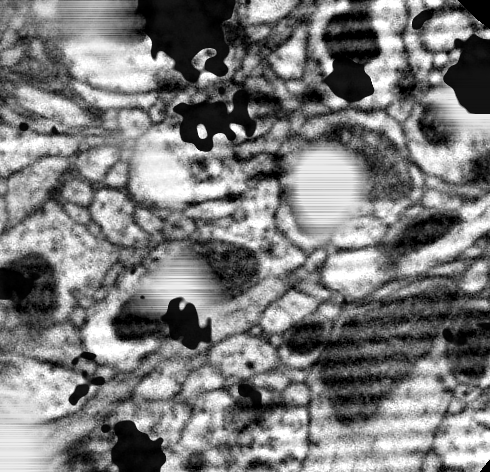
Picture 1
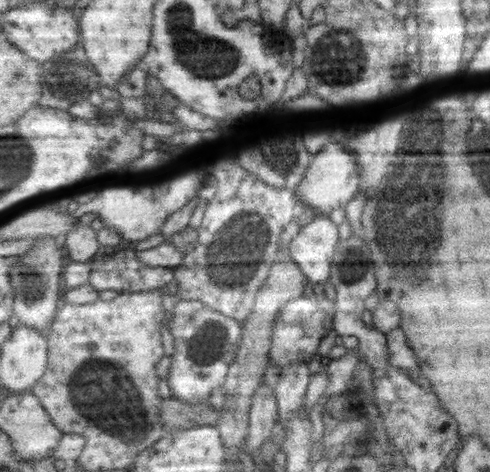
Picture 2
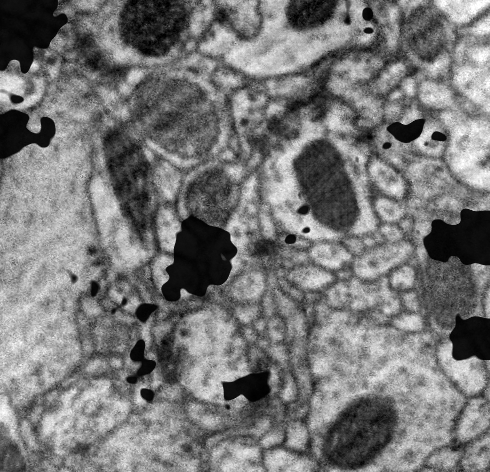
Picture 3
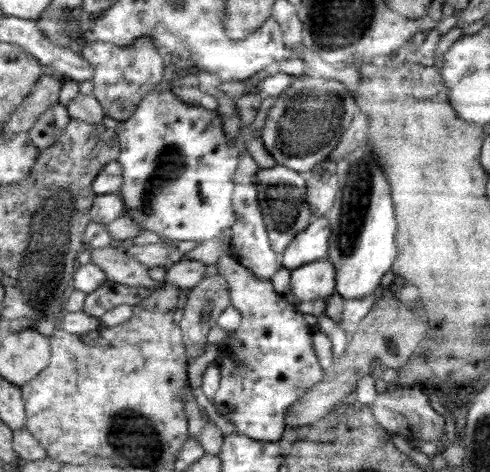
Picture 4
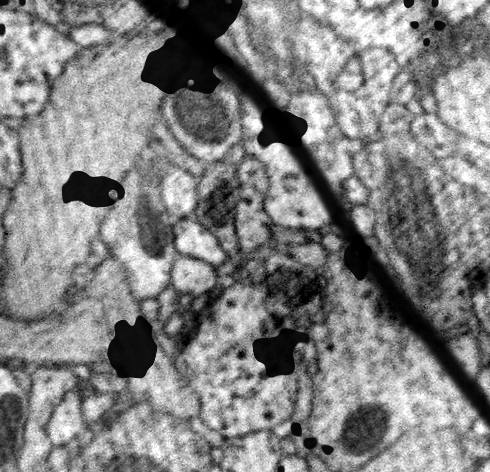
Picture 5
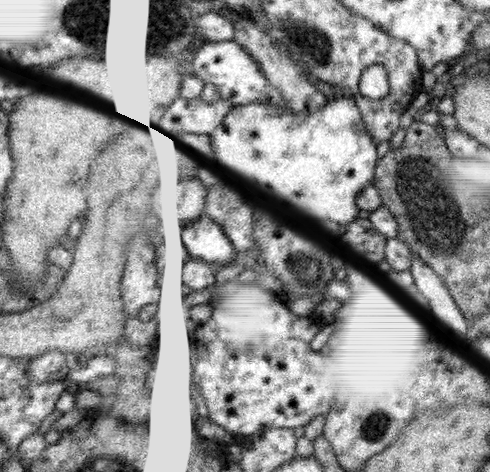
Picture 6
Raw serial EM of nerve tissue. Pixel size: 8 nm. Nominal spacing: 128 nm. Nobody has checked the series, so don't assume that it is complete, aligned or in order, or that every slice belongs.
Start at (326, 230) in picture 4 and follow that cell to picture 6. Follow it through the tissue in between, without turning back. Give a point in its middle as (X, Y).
(200, 238)

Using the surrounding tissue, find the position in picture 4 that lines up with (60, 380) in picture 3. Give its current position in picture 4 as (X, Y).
(429, 380)

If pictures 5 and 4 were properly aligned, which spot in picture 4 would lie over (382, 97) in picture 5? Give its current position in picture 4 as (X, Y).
(90, 83)

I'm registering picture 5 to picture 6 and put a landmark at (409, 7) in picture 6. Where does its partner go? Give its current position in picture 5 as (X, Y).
(388, 8)

